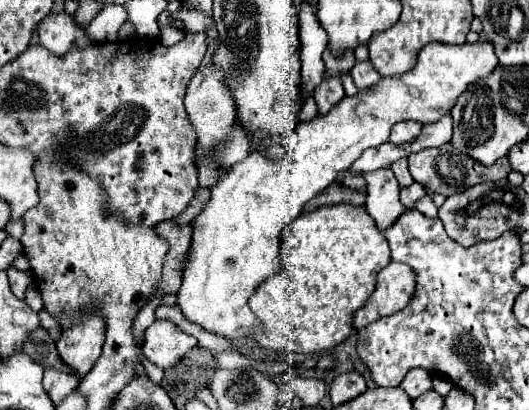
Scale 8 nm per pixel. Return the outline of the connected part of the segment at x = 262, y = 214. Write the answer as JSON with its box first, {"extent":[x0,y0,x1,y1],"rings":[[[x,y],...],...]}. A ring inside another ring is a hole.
{"extent":[178,38,498,338],"rings":[[[486,38],[470,44],[448,46],[440,42],[430,42],[418,54],[418,62],[412,72],[402,76],[382,78],[378,88],[370,88],[370,92],[358,92],[354,98],[344,96],[340,104],[336,104],[326,116],[316,116],[310,122],[300,122],[298,146],[292,152],[292,158],[274,164],[274,160],[266,160],[262,152],[250,152],[250,156],[230,168],[210,190],[212,196],[202,208],[202,212],[192,220],[192,248],[188,252],[188,260],[184,266],[184,280],[178,290],[178,306],[188,322],[202,326],[206,332],[234,338],[252,338],[252,334],[260,332],[260,320],[250,312],[248,300],[254,290],[280,268],[280,242],[282,228],[286,228],[294,218],[300,216],[302,208],[310,198],[322,192],[328,184],[336,182],[338,174],[350,168],[350,164],[368,148],[384,144],[388,140],[390,128],[402,120],[416,120],[420,124],[432,124],[446,116],[456,104],[458,96],[466,90],[466,86],[478,82],[480,78],[488,78],[498,68],[498,56],[494,52],[494,44]]]}

